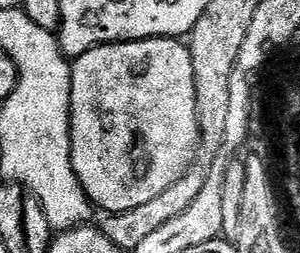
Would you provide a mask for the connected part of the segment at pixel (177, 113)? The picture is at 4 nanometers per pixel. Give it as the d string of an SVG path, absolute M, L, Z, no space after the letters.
M153 37L147 41L118 41L115 45L97 45L95 49L89 49L84 55L73 58L70 78L72 79L72 99L70 100L72 167L84 187L84 191L99 210L106 209L107 214L132 211L132 207L141 207L143 203L149 203L150 200L156 199L156 195L160 195L165 189L172 187L172 183L176 183L176 179L184 176L187 167L194 162L194 154L198 151L200 138L192 59L189 48L181 40L173 37Z

